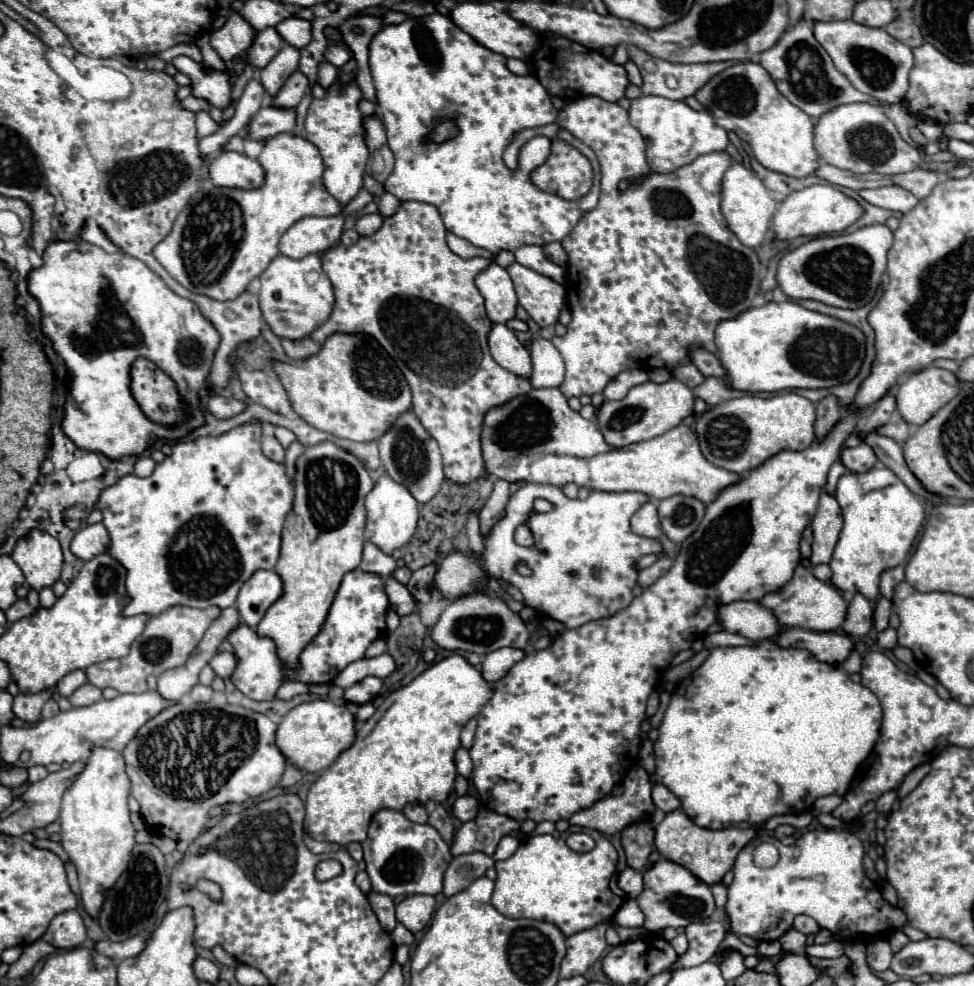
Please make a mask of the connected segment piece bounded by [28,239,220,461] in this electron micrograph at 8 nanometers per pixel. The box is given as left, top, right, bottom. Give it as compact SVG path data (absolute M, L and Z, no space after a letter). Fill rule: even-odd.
M68 241L68 243L50 243L48 251L44 251L44 265L32 269L28 275L28 291L40 301L42 309L42 331L54 341L56 353L64 359L72 383L70 383L70 399L66 403L66 415L62 421L62 431L84 451L102 453L112 461L130 455L142 455L148 447L154 445L156 439L178 441L184 439L194 429L206 423L204 411L200 409L198 389L206 385L212 369L212 361L216 349L220 345L220 333L214 325L198 311L198 307L178 297L168 289L168 285L150 271L142 261L128 257L122 251L106 253L96 245L84 241ZM144 357L164 369L170 375L184 401L190 407L190 419L178 423L176 427L162 427L150 421L136 403L132 403L130 391L130 367L132 363Z

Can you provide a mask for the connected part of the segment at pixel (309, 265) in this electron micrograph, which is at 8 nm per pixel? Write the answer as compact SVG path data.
M278 255L260 275L260 309L262 317L278 339L302 341L308 339L332 313L334 291L330 279L324 275L320 257L308 255L304 259L288 259Z

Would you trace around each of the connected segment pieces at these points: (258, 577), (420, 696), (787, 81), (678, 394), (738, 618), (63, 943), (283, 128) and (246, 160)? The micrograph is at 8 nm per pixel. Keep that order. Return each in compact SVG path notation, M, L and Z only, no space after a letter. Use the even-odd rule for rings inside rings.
M256 571L240 589L236 609L242 621L256 629L272 603L284 595L284 583L276 571Z
M450 655L430 665L410 685L391 693L384 700L389 701L390 706L376 723L372 733L366 737L356 737L356 741L338 755L338 759L318 777L318 781L308 791L304 821L306 833L316 841L330 841L338 845L348 845L354 841L362 843L370 819L380 809L402 811L408 803L444 803L456 779L454 751L460 747L460 731L472 717L480 713L490 695L492 691L482 679L480 671L460 655Z
M798 21L794 27L790 27L772 49L760 55L760 65L772 75L780 93L792 105L800 107L814 119L846 103L870 103L878 107L882 105L882 101L856 91L856 87L852 87L848 77L834 67L830 55L814 37L814 23L808 21Z
M668 379L666 383L646 381L632 387L632 391L620 401L604 401L598 409L598 427L604 439L612 447L624 447L630 443L640 443L666 431L678 427L686 417L694 413L694 393L682 381Z
M740 601L730 603L728 607L720 607L720 623L724 631L738 633L752 641L774 639L784 631L774 611L758 601Z
M66 911L52 919L48 931L42 937L46 943L54 945L56 949L74 949L84 943L86 927L78 911Z
M282 107L260 109L248 123L246 139L268 139L280 133L290 133L296 127L296 111Z
M222 151L210 163L210 179L218 187L258 189L264 183L264 169L256 159L232 151Z

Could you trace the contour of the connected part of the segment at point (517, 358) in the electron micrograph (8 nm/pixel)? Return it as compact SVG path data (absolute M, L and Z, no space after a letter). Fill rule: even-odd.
M494 325L488 335L488 345L494 361L518 377L530 379L532 363L528 349L518 341L516 333L506 325Z

